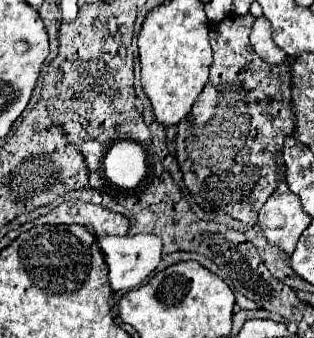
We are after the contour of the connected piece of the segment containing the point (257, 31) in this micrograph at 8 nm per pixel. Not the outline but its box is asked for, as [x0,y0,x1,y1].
[251,17,287,63]

